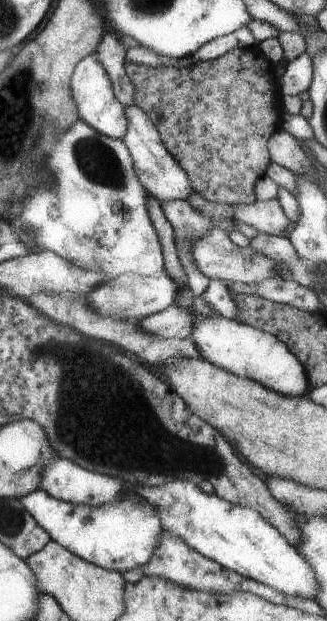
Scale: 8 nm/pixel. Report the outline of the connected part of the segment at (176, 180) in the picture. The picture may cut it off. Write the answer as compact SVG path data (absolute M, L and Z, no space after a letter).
M136 105L124 107L124 118L126 118L127 129L121 141L124 142L124 146L132 158L132 168L136 172L138 182L144 186L144 190L159 201L188 198L193 193L192 184L186 178L186 172L180 168L180 164L164 148L150 118Z

